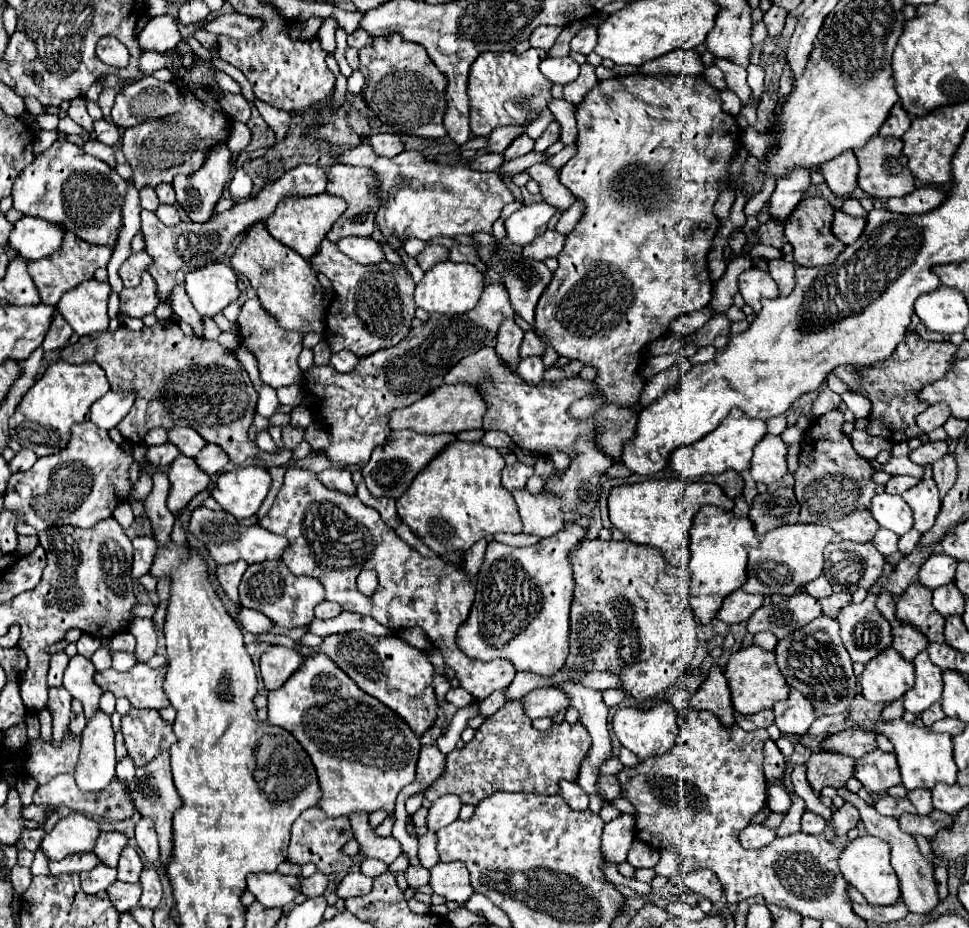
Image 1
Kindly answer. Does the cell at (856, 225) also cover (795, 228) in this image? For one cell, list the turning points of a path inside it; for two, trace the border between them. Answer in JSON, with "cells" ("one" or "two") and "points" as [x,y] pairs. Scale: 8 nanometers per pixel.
{"cells":"two","points":[[836,211],[834,213],[834,220],[832,223],[832,231],[833,234],[843,244],[846,245]]}

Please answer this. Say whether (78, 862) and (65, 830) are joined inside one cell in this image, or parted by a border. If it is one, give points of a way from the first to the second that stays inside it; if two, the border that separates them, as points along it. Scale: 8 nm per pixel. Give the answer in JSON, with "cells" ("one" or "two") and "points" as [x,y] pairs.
{"cells":"two","points":[[50,861],[59,861],[73,854],[89,853],[93,851]]}

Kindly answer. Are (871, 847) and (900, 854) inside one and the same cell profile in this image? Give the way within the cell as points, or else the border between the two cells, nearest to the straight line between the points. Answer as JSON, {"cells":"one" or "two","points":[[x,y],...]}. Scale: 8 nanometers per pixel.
{"cells":"two","points":[[869,835],[876,836],[877,838],[884,840],[890,846],[890,861],[900,880],[901,900]]}

